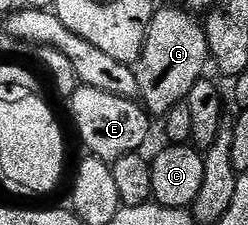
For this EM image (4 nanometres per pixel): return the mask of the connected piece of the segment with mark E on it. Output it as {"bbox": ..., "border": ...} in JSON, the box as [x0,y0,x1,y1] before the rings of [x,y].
{"bbox":[69,85,152,161],"border":[[[80,85],[69,96],[71,119],[75,122],[75,131],[79,139],[88,148],[90,154],[99,159],[114,161],[122,155],[134,155],[147,139],[151,131],[152,116],[142,102],[125,97],[116,97],[114,93],[104,93],[102,89],[93,89]]]}

